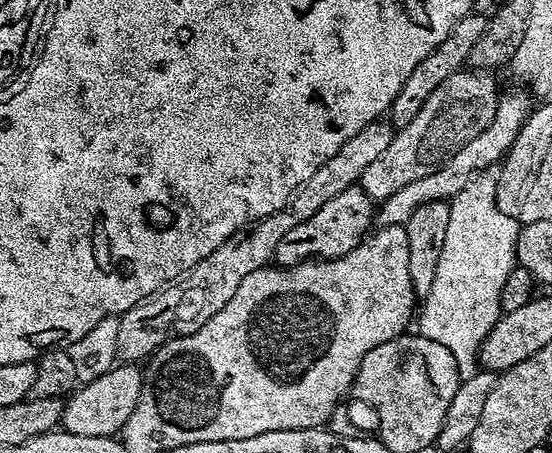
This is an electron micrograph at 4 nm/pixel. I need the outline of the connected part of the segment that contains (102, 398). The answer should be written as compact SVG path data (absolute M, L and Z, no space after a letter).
M118 363L100 379L92 379L65 398L62 407L61 428L72 435L114 437L121 434L128 423L128 415L136 411L136 403L142 394L144 373L137 364Z

